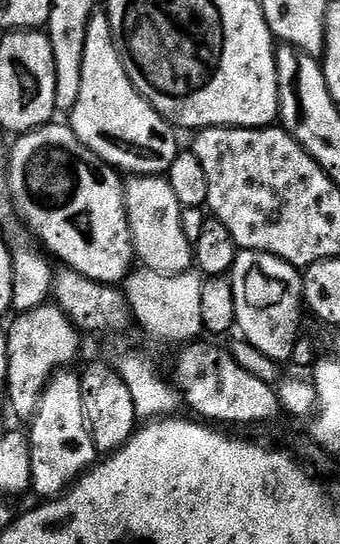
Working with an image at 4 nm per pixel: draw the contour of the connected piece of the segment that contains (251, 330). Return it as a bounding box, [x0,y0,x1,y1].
[229,250,303,362]

